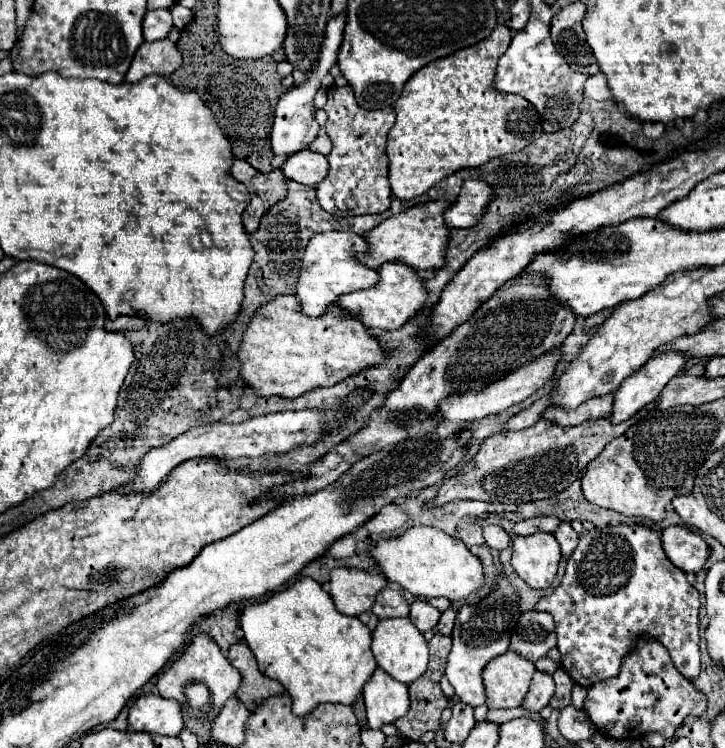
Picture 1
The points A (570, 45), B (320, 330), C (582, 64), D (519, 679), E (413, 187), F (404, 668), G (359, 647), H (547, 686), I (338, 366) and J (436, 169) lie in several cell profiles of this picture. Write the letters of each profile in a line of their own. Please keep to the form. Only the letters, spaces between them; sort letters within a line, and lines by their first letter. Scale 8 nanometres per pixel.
A C
B I
D
E J
F
G
H

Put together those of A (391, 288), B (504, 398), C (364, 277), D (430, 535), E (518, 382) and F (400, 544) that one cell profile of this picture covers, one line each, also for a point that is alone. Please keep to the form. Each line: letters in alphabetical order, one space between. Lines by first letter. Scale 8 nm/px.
A
B E
C
D F

